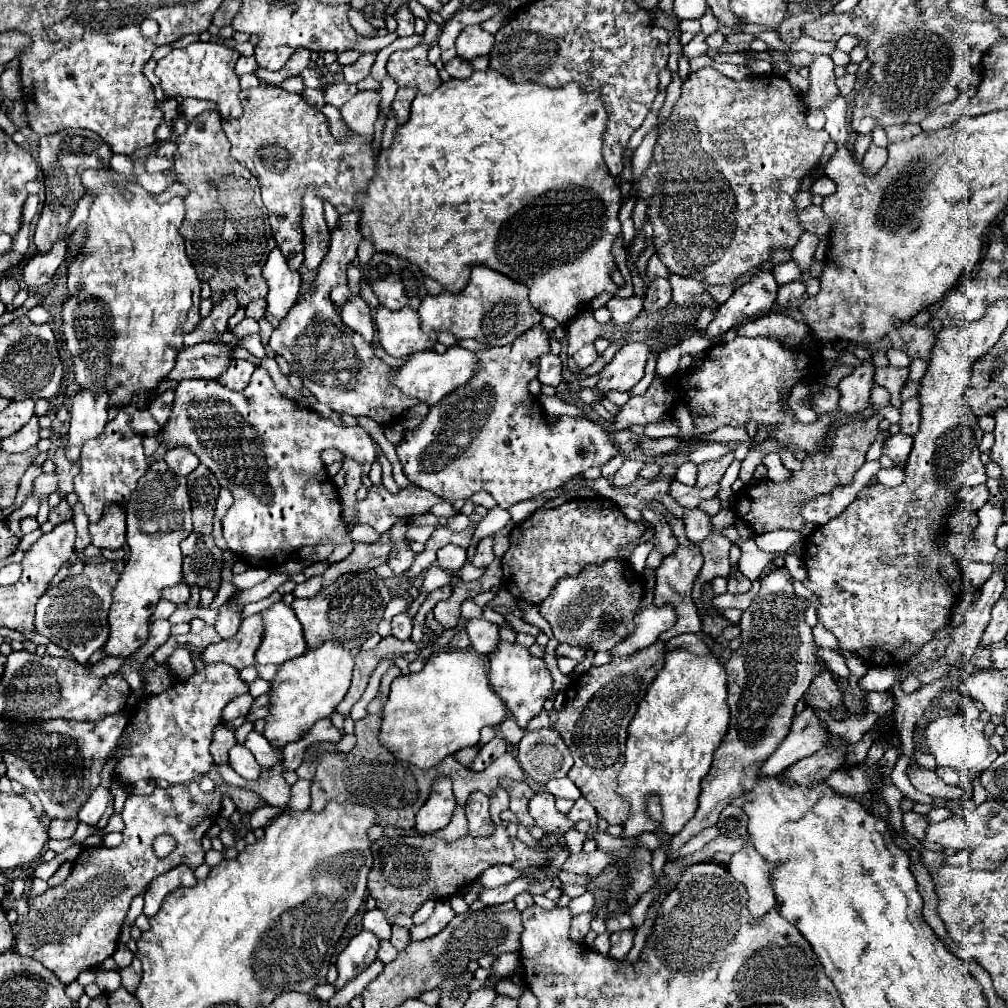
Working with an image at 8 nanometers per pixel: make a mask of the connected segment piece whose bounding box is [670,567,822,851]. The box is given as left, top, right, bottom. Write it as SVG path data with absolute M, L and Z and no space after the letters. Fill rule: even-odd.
M786 567L772 569L762 577L762 589L744 611L740 619L742 645L726 661L728 673L728 707L730 725L728 735L714 753L714 763L708 775L702 779L700 807L686 827L670 839L670 847L676 851L688 839L698 835L704 827L718 821L722 809L734 799L750 791L758 777L758 767L776 751L782 739L788 735L796 703L812 685L818 663L818 647L814 645L812 627L804 619L806 601L794 593L794 579Z

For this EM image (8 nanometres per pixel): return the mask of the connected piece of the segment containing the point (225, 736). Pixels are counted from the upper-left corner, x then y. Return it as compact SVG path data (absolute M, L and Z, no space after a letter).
M220 723L214 731L214 741L212 741L212 747L210 747L210 753L214 755L214 763L216 765L228 763L228 751L234 745L236 745L234 729L228 729L228 727L224 727L224 723Z

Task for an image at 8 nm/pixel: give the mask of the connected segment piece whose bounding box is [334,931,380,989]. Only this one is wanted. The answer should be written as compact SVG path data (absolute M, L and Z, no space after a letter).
M360 931L356 937L350 939L348 947L340 953L336 967L338 979L334 981L336 989L342 989L350 979L354 979L362 969L366 969L378 953L380 941L370 931Z

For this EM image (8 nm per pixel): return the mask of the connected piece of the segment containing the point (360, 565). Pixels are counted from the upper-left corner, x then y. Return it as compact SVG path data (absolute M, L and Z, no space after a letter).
M380 541L372 543L372 545L368 545L368 543L356 543L354 551L346 559L330 565L328 571L324 571L324 575L322 575L322 587L330 587L340 575L356 573L360 569L374 569L374 567L386 563L392 549L394 549L392 543L380 543Z

